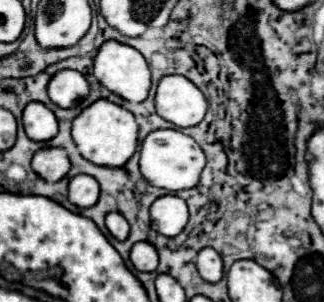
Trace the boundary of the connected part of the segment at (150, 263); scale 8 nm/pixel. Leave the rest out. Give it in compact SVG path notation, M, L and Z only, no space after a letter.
M135 244L131 248L131 264L141 272L155 272L159 258L155 256L155 248L151 244Z

